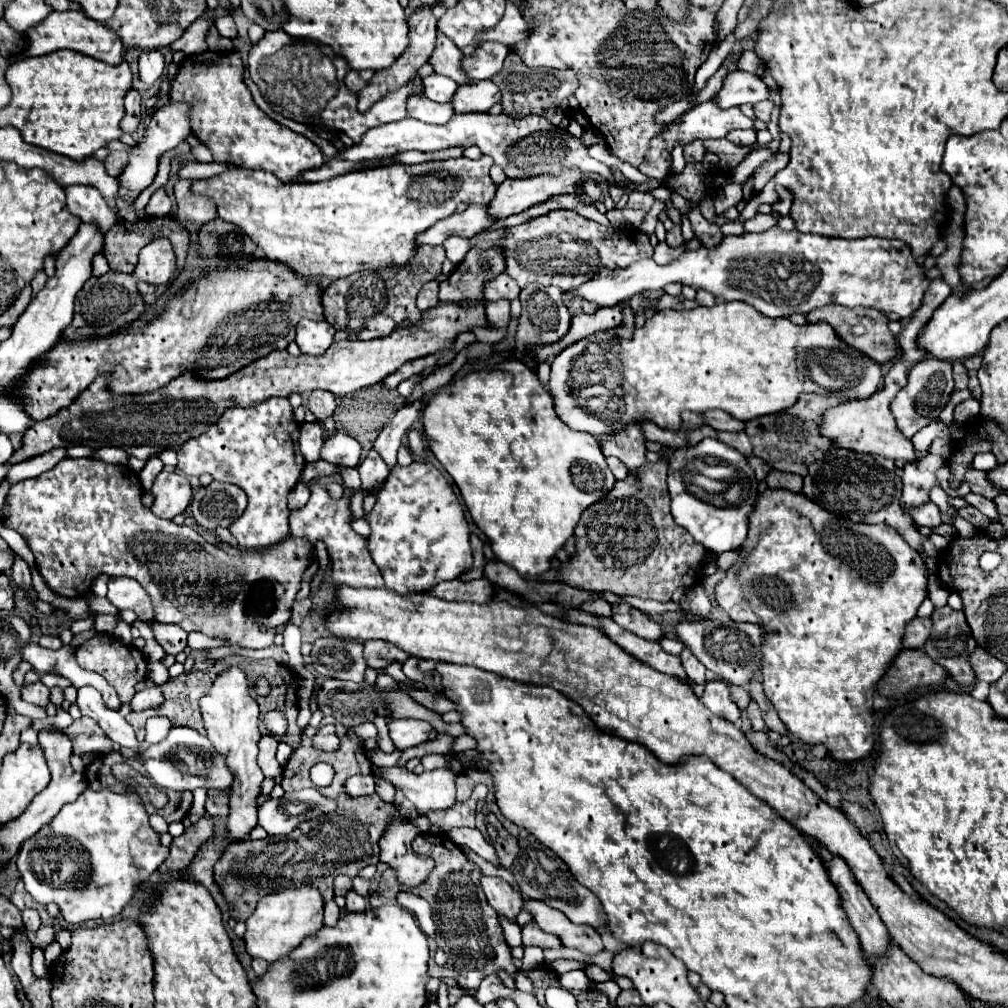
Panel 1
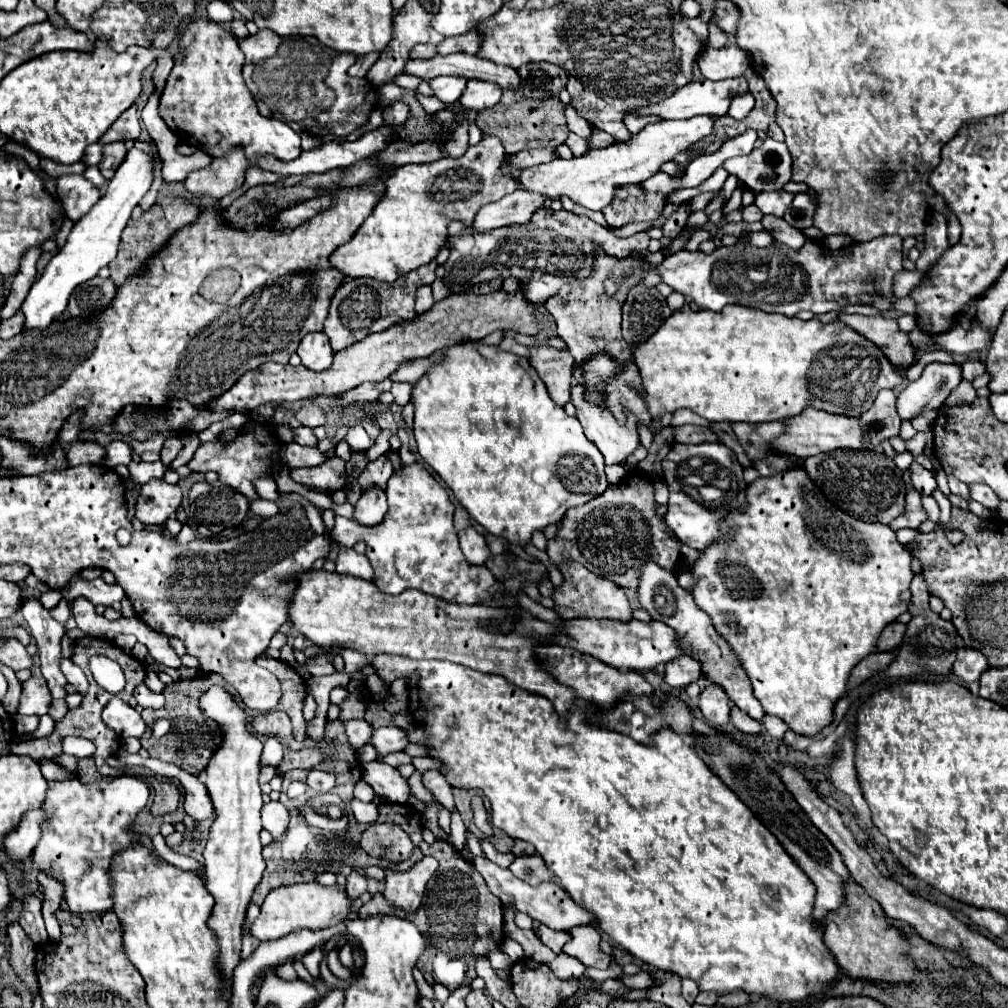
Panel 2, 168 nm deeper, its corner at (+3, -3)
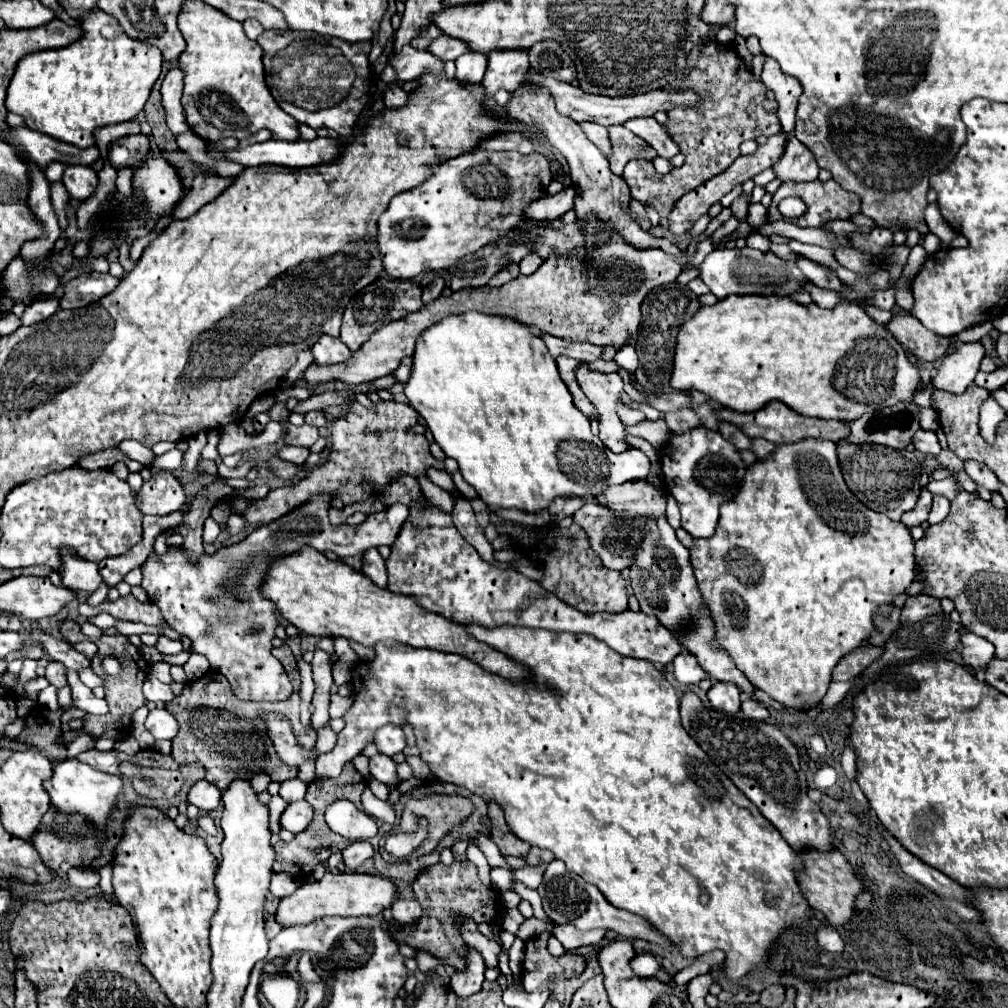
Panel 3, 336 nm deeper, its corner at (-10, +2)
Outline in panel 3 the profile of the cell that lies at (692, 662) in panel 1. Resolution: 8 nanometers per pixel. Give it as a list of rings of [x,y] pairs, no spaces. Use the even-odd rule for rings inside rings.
[[[683,650],[679,656],[675,656],[673,674],[675,674],[677,682],[681,682],[681,684],[699,684],[701,680],[707,678],[707,672],[703,672],[703,668],[695,660],[695,656],[691,656],[687,650]]]

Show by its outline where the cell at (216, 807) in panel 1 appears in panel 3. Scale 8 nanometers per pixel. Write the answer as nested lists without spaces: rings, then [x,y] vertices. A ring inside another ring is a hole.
[[[199,780],[195,786],[191,786],[187,802],[197,806],[201,812],[213,812],[221,802],[221,792],[207,780]]]

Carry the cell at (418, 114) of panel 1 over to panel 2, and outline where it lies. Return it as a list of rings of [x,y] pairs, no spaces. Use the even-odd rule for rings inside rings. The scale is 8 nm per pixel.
[[[394,101],[392,105],[388,105],[388,109],[382,113],[384,123],[386,125],[404,125],[410,119],[410,107],[402,101]]]

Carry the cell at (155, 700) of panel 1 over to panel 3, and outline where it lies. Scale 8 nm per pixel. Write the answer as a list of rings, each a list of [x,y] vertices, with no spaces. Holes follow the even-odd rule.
[[[149,676],[143,684],[143,694],[149,702],[169,702],[173,698],[173,692],[171,692],[171,686],[169,684],[163,684],[159,682],[157,678]]]

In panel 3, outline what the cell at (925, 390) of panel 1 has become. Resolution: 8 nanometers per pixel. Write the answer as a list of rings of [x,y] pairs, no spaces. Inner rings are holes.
[[[965,342],[943,358],[937,376],[931,380],[935,388],[943,388],[953,394],[961,394],[979,372],[979,364],[985,356],[981,342]]]

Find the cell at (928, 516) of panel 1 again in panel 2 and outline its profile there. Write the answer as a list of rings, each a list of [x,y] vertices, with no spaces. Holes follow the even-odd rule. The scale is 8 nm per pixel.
[[[907,469],[903,472],[903,479],[906,485],[906,511],[896,517],[896,521],[890,523],[890,527],[896,531],[896,529],[902,529],[902,527],[910,527],[910,529],[918,529],[926,519],[928,519],[928,513],[924,511],[922,507],[922,499],[920,499],[920,493],[914,489],[910,480],[910,471]]]

